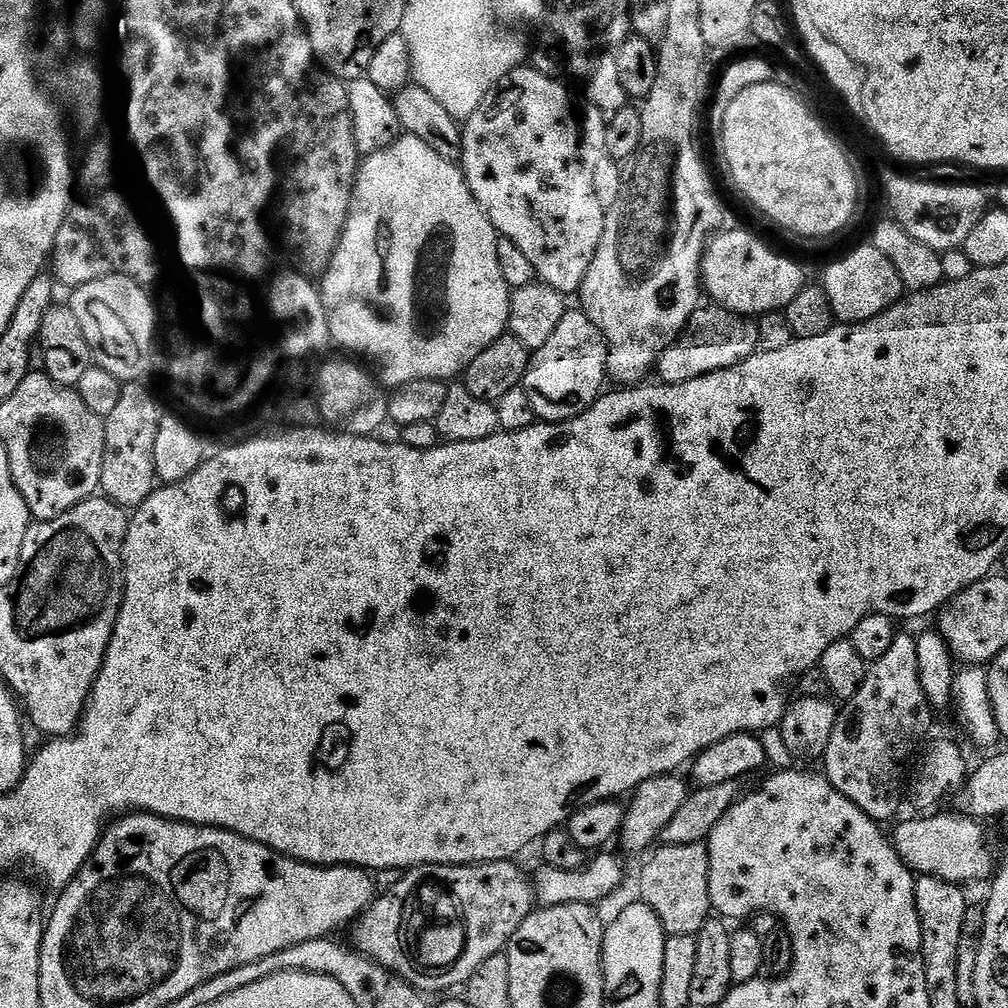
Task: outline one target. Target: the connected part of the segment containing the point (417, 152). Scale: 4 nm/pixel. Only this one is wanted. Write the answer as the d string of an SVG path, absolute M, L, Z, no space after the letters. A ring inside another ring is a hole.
M402 134L394 143L386 146L386 150L378 150L363 157L360 169L356 172L352 201L344 229L340 232L336 248L328 260L328 267L324 269L318 280L322 306L326 310L326 322L330 326L331 343L345 348L348 351L345 353L369 365L376 364L378 379L388 390L395 390L401 388L403 384L419 380L455 381L467 370L470 362L474 362L474 358L478 358L478 354L486 350L486 346L490 346L499 336L508 332L510 289L506 278L502 278L502 270L498 267L497 239L497 230L474 198L463 171L453 161L442 158L432 147L426 146L426 142Z

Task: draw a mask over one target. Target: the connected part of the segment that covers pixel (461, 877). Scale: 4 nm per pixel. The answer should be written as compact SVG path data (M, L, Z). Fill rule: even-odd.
M495 860L489 864L421 864L419 868L410 868L403 873L404 876L388 893L377 895L373 899L372 905L363 912L358 920L355 921L356 929L352 932L351 943L357 952L361 952L364 956L368 956L371 960L377 960L386 970L390 970L394 974L398 974L406 982L410 982L410 986L417 988L419 992L431 994L431 992L444 992L447 988L456 988L467 985L468 979L474 974L474 970L478 970L478 966L482 966L482 962L486 962L486 958L490 958L494 954L505 951L512 935L518 930L518 926L522 926L522 922L534 911L534 884L522 869L512 860Z

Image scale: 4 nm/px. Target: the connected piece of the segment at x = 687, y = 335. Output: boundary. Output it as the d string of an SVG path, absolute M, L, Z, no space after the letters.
M701 306L684 327L682 335L660 355L654 372L663 383L681 384L738 366L756 351L756 326L751 319L719 306Z

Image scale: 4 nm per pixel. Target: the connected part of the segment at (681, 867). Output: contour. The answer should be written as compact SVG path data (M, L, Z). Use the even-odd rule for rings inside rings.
M704 844L660 846L648 858L648 865L640 872L643 903L649 904L654 914L658 914L658 922L662 922L668 936L695 936L713 911L707 847Z

